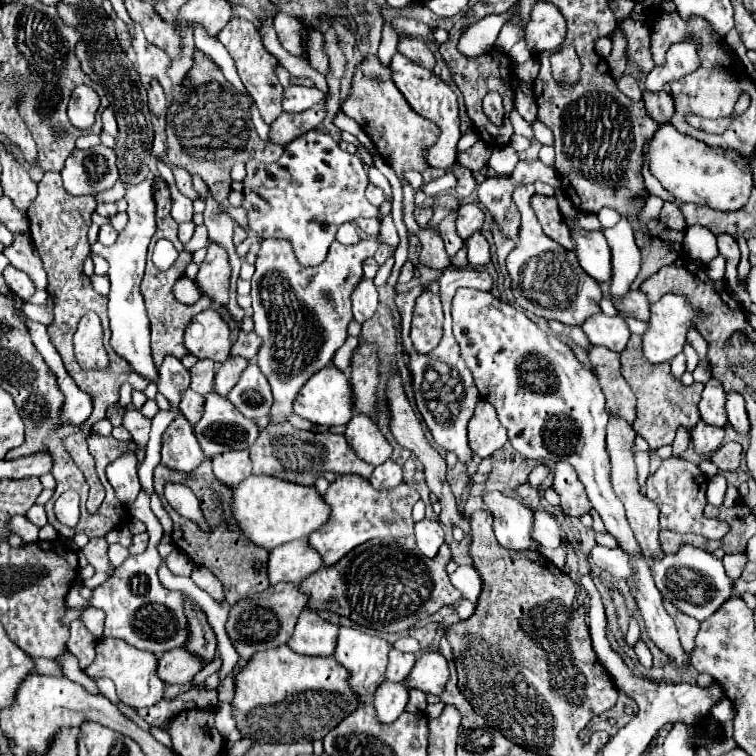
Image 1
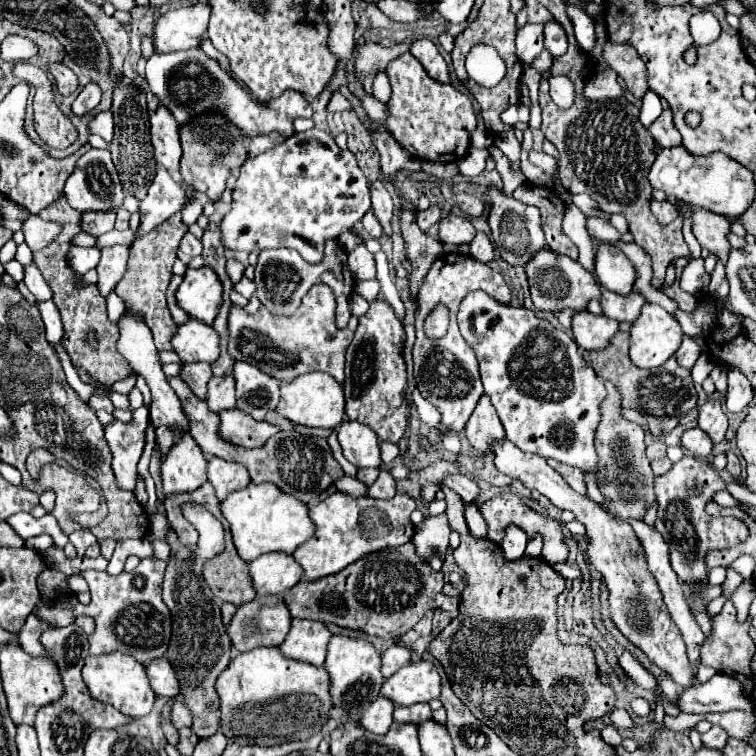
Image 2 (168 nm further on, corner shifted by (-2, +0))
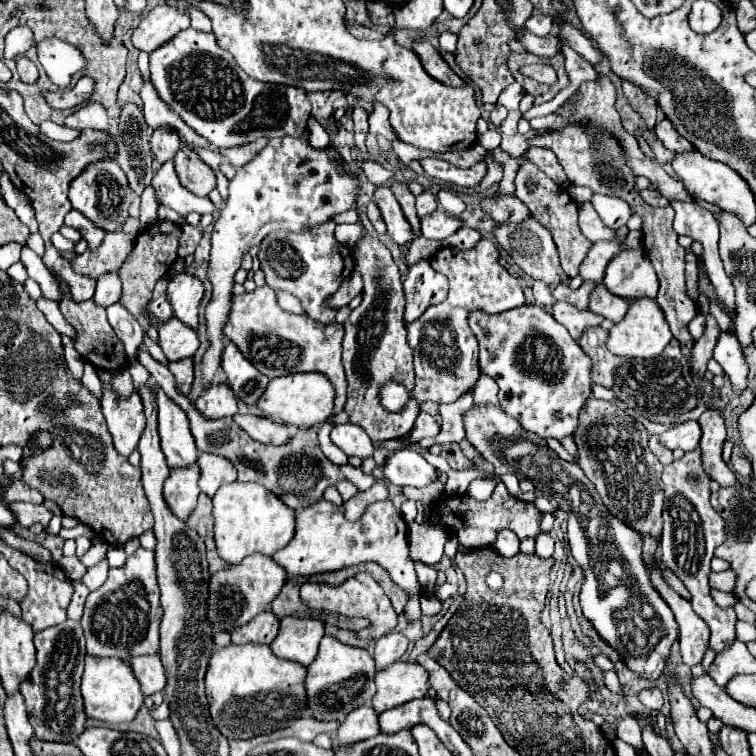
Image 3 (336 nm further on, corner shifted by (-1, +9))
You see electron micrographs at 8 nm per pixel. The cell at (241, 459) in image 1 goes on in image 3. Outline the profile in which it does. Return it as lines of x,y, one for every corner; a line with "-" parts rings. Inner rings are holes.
200,453
198,467
200,467
198,485
210,497
214,497
214,493
220,489
220,485
236,481
236,469
226,457
212,455
212,453

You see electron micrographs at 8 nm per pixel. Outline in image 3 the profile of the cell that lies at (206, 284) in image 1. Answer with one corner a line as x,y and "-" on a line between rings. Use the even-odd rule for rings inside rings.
178,273
170,279
168,301
174,307
174,315
190,327
198,327
198,307
204,299
204,285
190,273

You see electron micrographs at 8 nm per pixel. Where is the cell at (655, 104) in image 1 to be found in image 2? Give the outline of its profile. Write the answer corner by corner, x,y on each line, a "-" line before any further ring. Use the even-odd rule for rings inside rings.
663,110
663,114
653,122
653,126
649,128
649,132
651,132
651,136
655,138
655,142
661,148
671,148
671,146
679,146
681,144
681,134
673,126
671,110

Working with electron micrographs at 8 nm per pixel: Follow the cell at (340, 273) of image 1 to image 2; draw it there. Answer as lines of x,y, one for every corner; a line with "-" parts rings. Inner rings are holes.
327,240
325,242
325,254
321,258
321,262
317,264
309,264
301,258
299,252
291,250
291,248
273,248
273,250
263,250
259,254
259,262
255,266
255,282
257,282
257,298
261,300
263,306
267,306
267,310
271,310
273,314
285,314
291,316
299,304
303,294
315,286
315,284
327,284
333,294
335,294
335,302
337,302
337,322
347,324
351,318
349,312
349,296
353,292
355,286
355,278
347,266
347,254
341,250
341,246
337,244
337,240
-
293,284
297,284
295,292
293,292

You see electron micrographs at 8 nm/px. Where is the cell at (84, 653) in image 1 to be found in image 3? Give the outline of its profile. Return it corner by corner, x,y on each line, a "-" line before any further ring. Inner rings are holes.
66,619
62,625
54,625
34,633
34,645
38,651
38,665
34,667
30,681
24,681
20,689
26,699
30,723
38,739
70,743
78,739
78,735
82,735
84,725
88,721
80,693
80,677
86,655
80,621

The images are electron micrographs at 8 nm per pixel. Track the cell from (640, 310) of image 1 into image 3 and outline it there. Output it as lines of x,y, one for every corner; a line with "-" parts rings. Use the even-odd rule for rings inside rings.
602,283
594,289
594,293
590,297
590,311
598,313
614,323
618,323
626,315
628,307
630,307
630,303
626,299
612,295

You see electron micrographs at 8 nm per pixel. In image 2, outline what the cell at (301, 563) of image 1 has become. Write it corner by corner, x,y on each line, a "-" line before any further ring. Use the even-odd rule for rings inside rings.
279,552
263,554
249,562
249,574
257,596
279,596
303,578
303,570
293,560
293,556

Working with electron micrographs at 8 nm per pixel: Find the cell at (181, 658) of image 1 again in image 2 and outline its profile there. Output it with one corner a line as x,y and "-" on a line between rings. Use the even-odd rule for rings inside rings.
157,658
155,662
149,662
147,678
149,678
149,684
157,696
173,698
179,694
179,682
177,682
175,670
167,658

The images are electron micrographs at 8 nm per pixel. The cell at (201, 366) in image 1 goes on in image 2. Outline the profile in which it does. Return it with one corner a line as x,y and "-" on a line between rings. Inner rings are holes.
195,362
181,366
179,378
193,390
197,398
205,398
207,394
207,382
211,380
211,366
207,362

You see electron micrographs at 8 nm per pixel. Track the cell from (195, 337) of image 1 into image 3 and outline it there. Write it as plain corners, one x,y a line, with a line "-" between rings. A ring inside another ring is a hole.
172,317
166,323
162,323
158,327
158,335
160,335
158,337
160,339
160,347
162,347
164,355
168,357
168,361
194,357
194,353
200,347
198,331
188,327
186,323
182,323
176,317

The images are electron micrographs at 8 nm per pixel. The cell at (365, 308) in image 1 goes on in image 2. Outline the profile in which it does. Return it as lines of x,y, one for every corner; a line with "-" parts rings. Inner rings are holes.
353,294
353,296
351,296
349,306
351,306
351,312
353,312
355,316
363,316
363,314
367,312
367,308
369,308
369,302
367,302
367,300
363,300
361,296

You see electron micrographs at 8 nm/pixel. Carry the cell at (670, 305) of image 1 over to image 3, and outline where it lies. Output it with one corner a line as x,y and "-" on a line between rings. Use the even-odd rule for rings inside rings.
638,299
630,305
626,317
610,329
610,337
608,337
606,345
614,355
652,359
664,351
664,347
670,343
670,339
672,339
672,333
670,333
670,327
666,323
666,317
664,317
664,311
660,309
660,305
654,299

